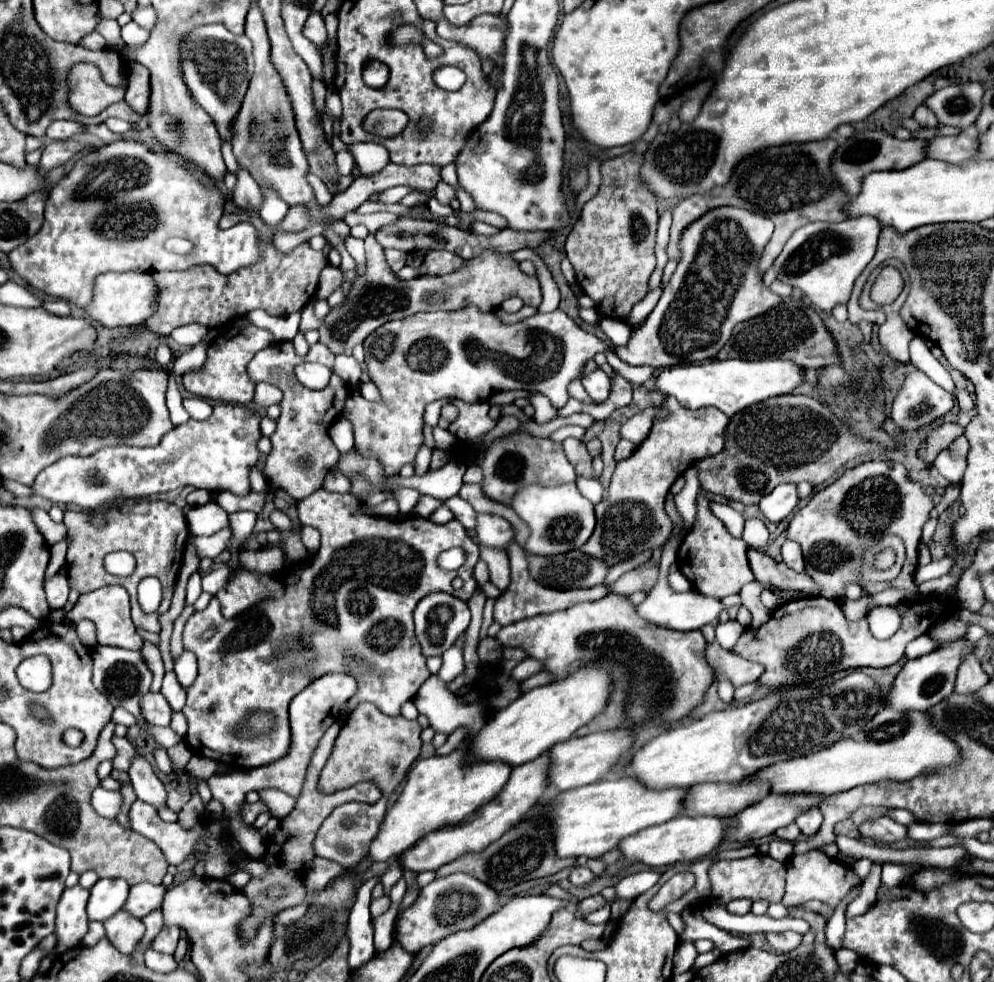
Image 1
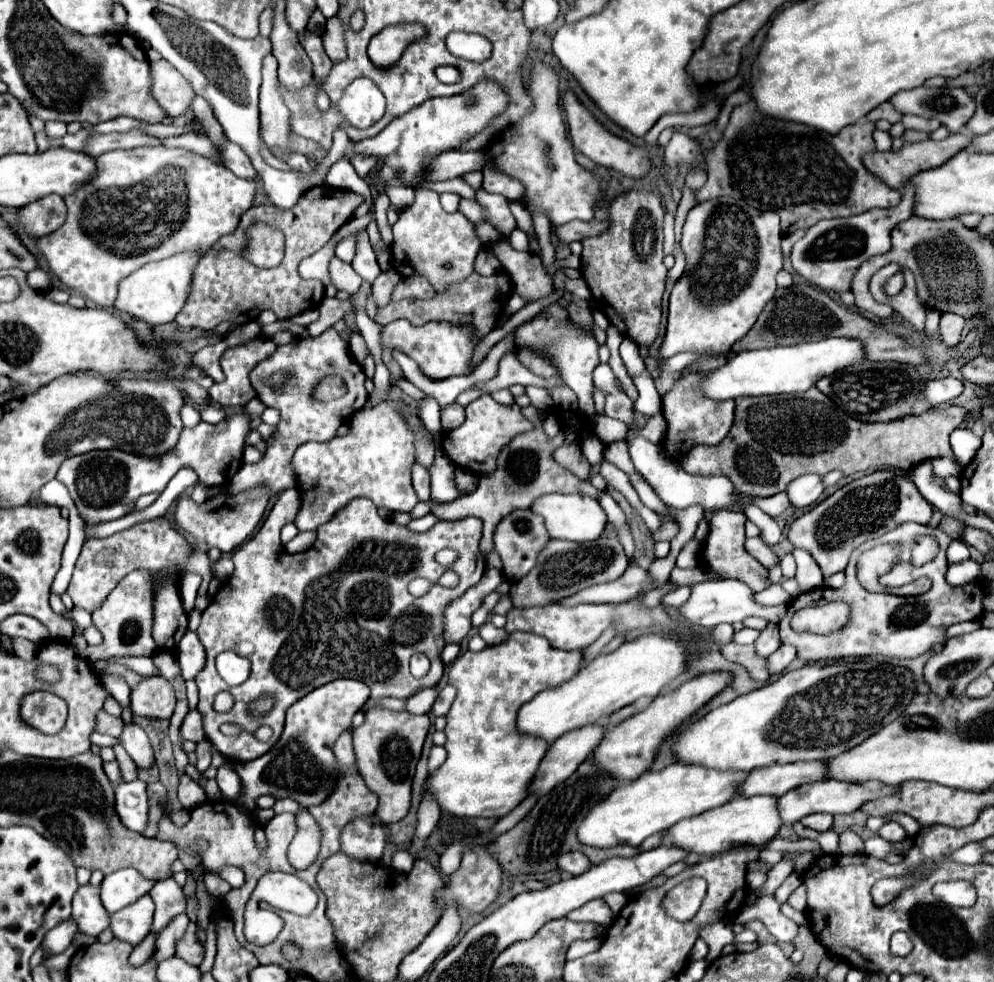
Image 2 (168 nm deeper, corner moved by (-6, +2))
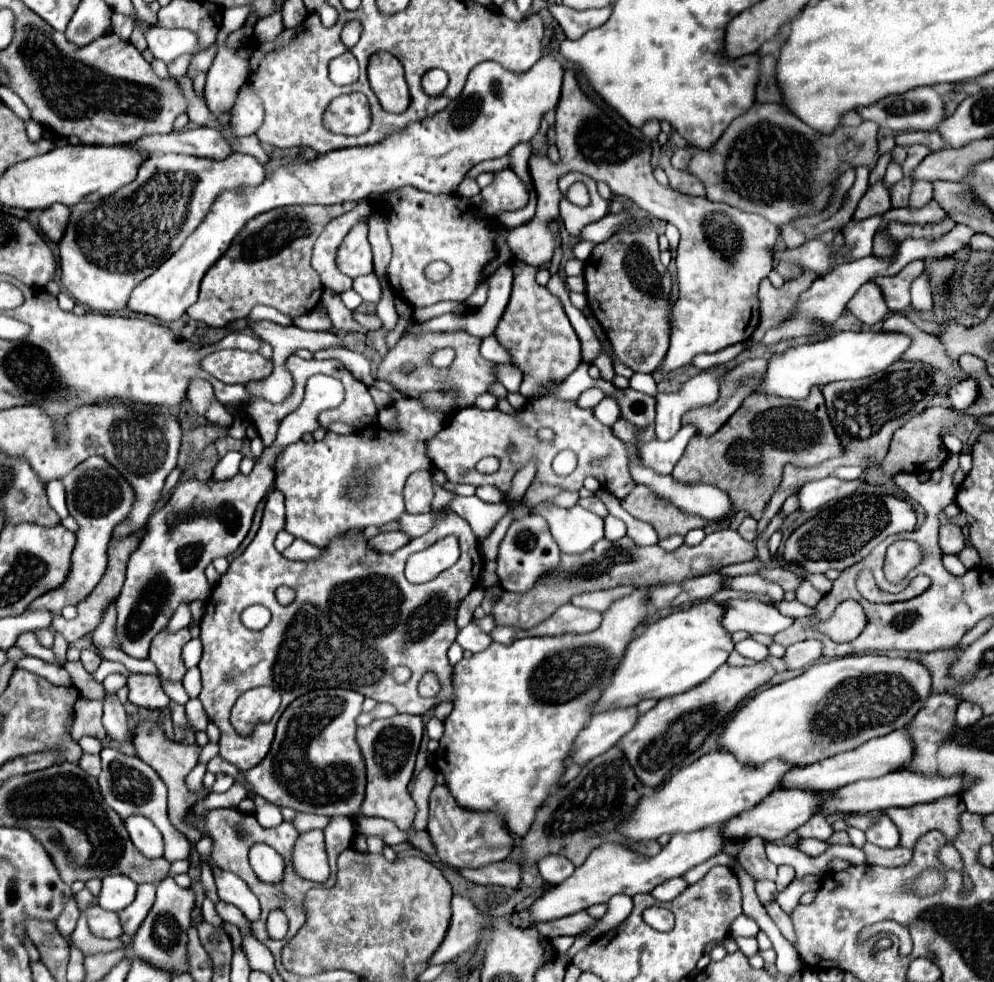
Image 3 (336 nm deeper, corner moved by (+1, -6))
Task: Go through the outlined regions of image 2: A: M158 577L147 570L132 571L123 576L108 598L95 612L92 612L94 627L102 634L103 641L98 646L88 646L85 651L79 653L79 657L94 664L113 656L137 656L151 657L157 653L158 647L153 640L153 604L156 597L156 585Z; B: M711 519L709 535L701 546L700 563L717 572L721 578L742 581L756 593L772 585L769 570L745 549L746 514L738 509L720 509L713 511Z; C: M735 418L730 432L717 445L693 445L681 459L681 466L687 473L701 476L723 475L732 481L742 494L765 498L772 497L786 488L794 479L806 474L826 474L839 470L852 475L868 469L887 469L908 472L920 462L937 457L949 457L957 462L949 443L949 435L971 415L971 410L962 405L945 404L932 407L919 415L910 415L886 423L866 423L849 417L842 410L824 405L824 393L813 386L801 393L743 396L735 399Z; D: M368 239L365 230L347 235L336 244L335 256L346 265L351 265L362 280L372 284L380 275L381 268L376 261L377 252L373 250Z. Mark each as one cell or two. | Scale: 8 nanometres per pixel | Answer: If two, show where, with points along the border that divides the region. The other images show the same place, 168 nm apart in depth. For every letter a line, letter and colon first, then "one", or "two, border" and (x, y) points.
A: one
B: one
C: one
D: two, border (357, 232), (356, 249), (350, 264)

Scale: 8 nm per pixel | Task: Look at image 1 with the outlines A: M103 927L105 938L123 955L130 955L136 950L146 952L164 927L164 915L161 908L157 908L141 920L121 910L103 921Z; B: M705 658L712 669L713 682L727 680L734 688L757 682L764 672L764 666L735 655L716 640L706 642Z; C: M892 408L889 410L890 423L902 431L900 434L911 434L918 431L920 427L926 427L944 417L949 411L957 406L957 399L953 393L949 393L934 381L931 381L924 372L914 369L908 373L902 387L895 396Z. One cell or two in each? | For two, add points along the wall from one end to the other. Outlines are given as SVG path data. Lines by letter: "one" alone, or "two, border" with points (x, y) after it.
A: two, border (141, 920), (144, 931), (137, 949)
B: one
C: one

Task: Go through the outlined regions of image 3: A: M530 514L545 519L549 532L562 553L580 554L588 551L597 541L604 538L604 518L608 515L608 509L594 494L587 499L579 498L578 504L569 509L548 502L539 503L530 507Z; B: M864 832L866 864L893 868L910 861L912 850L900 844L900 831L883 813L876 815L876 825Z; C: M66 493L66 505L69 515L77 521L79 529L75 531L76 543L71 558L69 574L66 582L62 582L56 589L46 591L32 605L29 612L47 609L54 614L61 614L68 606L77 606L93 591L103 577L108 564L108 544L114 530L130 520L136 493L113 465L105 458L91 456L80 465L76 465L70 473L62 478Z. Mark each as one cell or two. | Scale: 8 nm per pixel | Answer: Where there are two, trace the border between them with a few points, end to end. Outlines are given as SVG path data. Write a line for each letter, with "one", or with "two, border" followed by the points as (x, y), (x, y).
A: two, border (578, 504), (591, 510), (603, 518)
B: two, border (866, 842), (884, 847), (899, 844)
C: one

